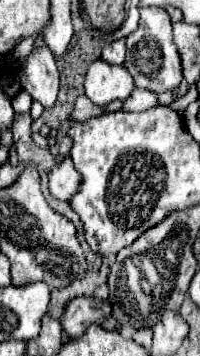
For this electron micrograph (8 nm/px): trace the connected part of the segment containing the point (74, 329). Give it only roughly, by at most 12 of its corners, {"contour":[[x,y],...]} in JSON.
{"contour":[[94,297],[70,301],[62,315],[70,339],[84,335],[86,327],[102,317]]}

